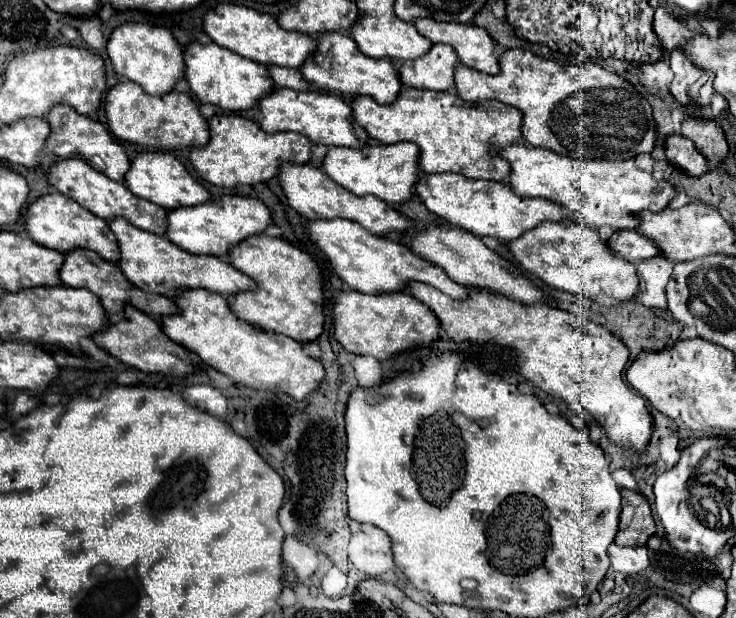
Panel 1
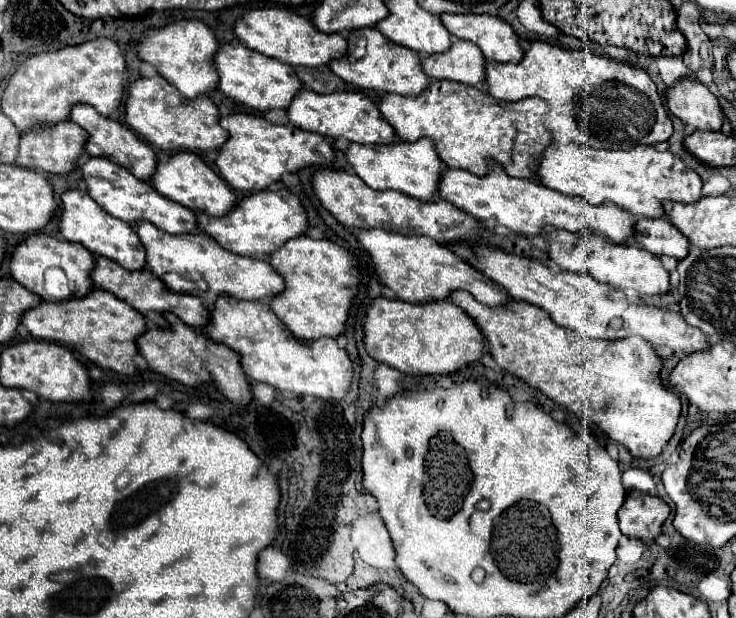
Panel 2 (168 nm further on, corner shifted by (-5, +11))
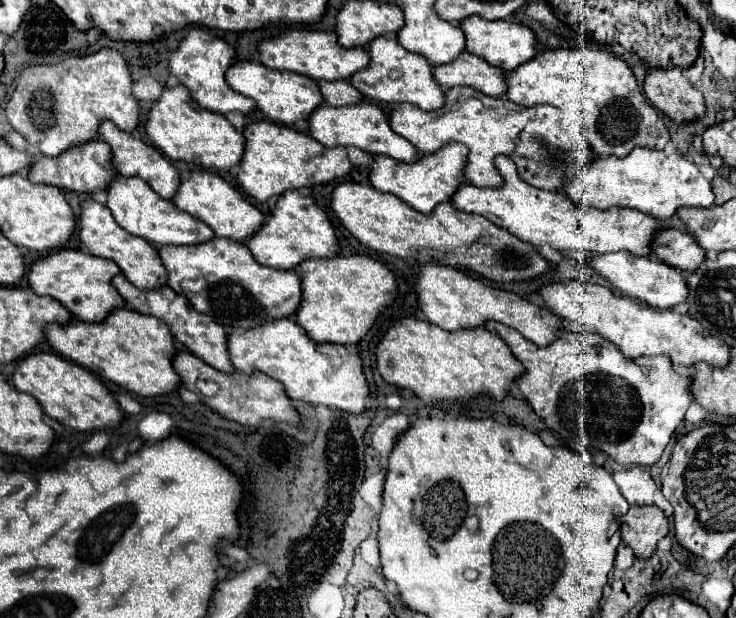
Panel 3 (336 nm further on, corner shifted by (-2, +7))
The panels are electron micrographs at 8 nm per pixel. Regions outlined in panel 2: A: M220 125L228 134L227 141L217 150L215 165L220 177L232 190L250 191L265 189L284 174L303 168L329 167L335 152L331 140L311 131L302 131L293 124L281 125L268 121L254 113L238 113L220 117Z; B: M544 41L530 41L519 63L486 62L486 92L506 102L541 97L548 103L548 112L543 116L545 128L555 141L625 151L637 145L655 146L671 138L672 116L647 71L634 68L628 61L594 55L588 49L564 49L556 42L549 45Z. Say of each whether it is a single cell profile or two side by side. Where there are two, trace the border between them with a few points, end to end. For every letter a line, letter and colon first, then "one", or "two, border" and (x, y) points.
A: one
B: one

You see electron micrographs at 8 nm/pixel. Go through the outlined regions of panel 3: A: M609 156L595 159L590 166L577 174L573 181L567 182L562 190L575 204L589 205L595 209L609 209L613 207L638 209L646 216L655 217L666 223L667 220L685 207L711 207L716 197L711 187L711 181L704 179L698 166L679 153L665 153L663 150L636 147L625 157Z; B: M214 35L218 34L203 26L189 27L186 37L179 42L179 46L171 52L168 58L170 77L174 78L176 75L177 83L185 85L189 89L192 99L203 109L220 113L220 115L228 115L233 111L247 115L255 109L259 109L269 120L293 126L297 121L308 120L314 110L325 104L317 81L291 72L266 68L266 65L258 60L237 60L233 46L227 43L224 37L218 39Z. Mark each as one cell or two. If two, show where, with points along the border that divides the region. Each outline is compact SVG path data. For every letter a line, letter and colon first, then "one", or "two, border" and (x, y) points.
A: one
B: two, border (236, 59), (227, 69), (225, 80), (237, 92), (249, 97), (256, 104), (257, 108)

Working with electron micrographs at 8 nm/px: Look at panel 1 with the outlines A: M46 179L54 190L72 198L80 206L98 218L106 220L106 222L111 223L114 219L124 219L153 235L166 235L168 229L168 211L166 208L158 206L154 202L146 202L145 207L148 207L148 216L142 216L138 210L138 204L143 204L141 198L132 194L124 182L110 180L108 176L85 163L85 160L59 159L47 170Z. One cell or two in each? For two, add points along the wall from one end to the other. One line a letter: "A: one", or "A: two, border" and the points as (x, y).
A: one

